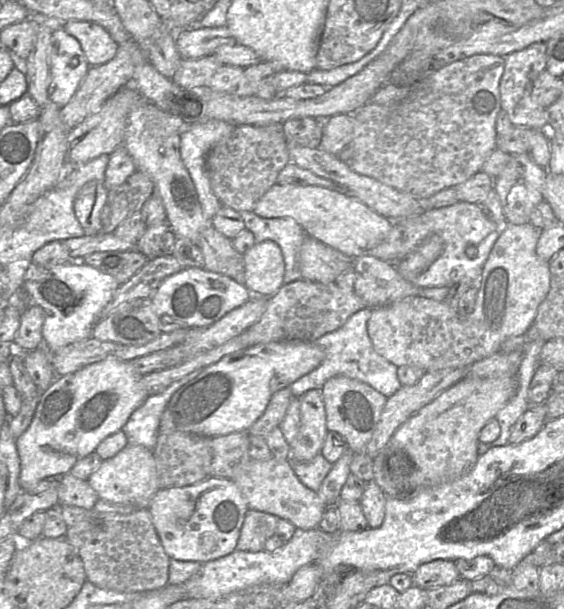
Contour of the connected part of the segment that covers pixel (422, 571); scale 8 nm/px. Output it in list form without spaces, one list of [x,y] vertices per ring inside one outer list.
[[[437,559],[419,566],[411,578],[412,585],[429,590],[453,584],[460,575],[454,561]]]

